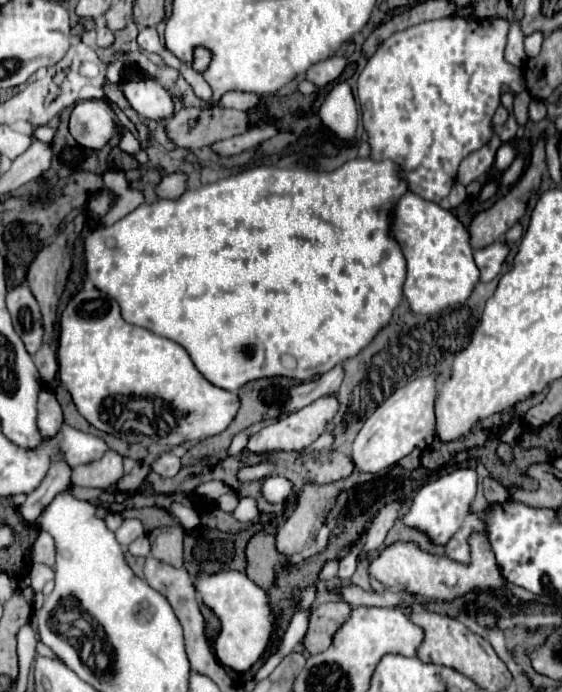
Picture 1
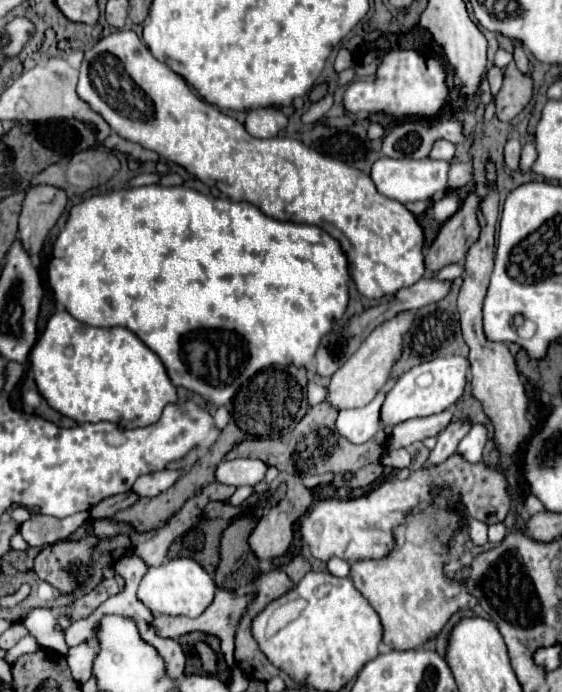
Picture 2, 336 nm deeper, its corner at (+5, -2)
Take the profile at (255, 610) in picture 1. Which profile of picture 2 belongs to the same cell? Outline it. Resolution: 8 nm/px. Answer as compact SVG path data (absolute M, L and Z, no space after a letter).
M174 558L158 568L148 568L140 586L138 586L138 600L152 610L152 614L168 614L168 616L188 616L196 618L200 616L208 604L212 602L212 596L216 594L216 584L212 576L192 558Z

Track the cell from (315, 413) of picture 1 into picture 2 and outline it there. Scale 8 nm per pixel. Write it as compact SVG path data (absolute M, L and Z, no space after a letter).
M400 312L394 318L376 326L372 330L372 334L364 340L364 344L358 348L358 352L352 354L348 358L348 362L334 372L332 382L328 386L330 394L328 394L326 402L334 404L340 410L360 408L364 404L370 404L372 398L384 388L386 380L390 378L392 366L400 360L402 348L404 348L404 336L410 330L412 322L414 322L414 312Z

